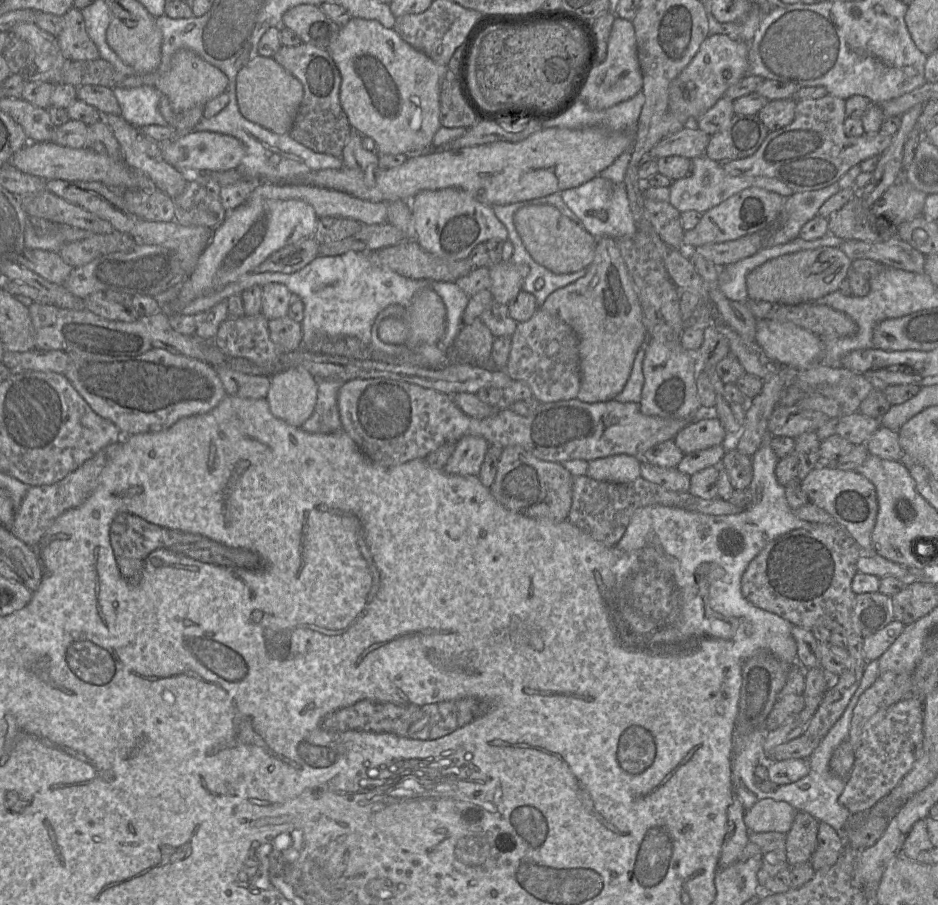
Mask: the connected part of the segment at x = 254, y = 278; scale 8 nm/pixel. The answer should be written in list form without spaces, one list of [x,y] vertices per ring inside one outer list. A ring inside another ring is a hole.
[[[348,251],[334,256],[319,254],[312,262],[294,273],[250,273],[213,294],[193,300],[179,313],[194,315],[205,312],[252,286],[264,287],[269,283],[283,284],[293,296],[302,299],[304,303],[302,331],[305,343],[302,349],[305,350],[307,350],[311,337],[316,334],[354,336],[364,344],[370,345],[372,325],[383,309],[393,304],[407,308],[418,292],[425,288],[432,288],[442,298],[447,311],[445,332],[436,344],[447,355],[447,350],[452,347],[462,328],[462,315],[469,301],[469,296],[455,282],[411,279],[388,267],[374,265],[370,260],[370,252]]]

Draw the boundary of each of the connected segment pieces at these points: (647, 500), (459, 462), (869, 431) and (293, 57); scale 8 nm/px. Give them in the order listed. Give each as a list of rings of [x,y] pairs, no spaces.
[[[721,469],[717,479],[718,497],[704,499],[694,496],[688,491],[676,492],[644,479],[642,476],[626,483],[615,483],[593,479],[586,475],[573,476],[572,480],[572,503],[567,520],[577,526],[594,540],[607,547],[615,546],[621,539],[631,520],[633,513],[641,507],[648,505],[664,505],[679,507],[688,511],[696,511],[712,515],[736,514],[744,507],[734,505],[728,499],[734,493],[734,488],[729,482],[727,472]]]
[[[465,435],[457,443],[454,452],[443,467],[449,474],[478,475],[489,448],[481,436]]]
[[[857,411],[838,418],[835,434],[859,445],[864,444],[881,426],[880,418],[872,418]]]
[[[302,42],[296,46],[281,46],[273,58],[286,71],[298,79],[303,86],[303,98],[288,134],[298,143],[315,152],[341,157],[352,127],[340,104],[341,74],[327,49],[321,49],[312,44]]]

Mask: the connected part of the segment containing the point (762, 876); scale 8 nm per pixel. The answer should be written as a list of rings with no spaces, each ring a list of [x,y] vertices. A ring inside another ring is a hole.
[[[749,832],[748,839],[761,850],[762,865],[757,878],[759,885],[765,887],[771,877],[790,867],[786,855],[787,836],[780,832]]]

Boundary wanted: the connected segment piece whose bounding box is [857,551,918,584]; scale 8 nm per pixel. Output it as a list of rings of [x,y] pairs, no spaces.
[[[867,552],[857,562],[859,573],[870,574],[883,578],[885,576],[896,577],[906,584],[916,583],[917,575],[913,575],[907,567],[888,560],[876,552]]]

